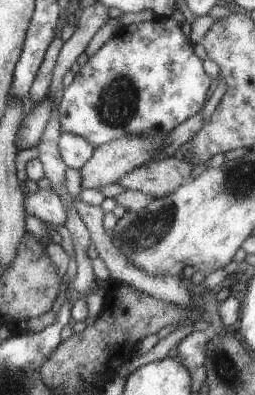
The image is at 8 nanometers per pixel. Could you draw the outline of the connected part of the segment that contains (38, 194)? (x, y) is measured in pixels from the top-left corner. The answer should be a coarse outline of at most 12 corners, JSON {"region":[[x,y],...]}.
{"region":[[52,189],[23,200],[25,214],[62,226],[66,210]]}

